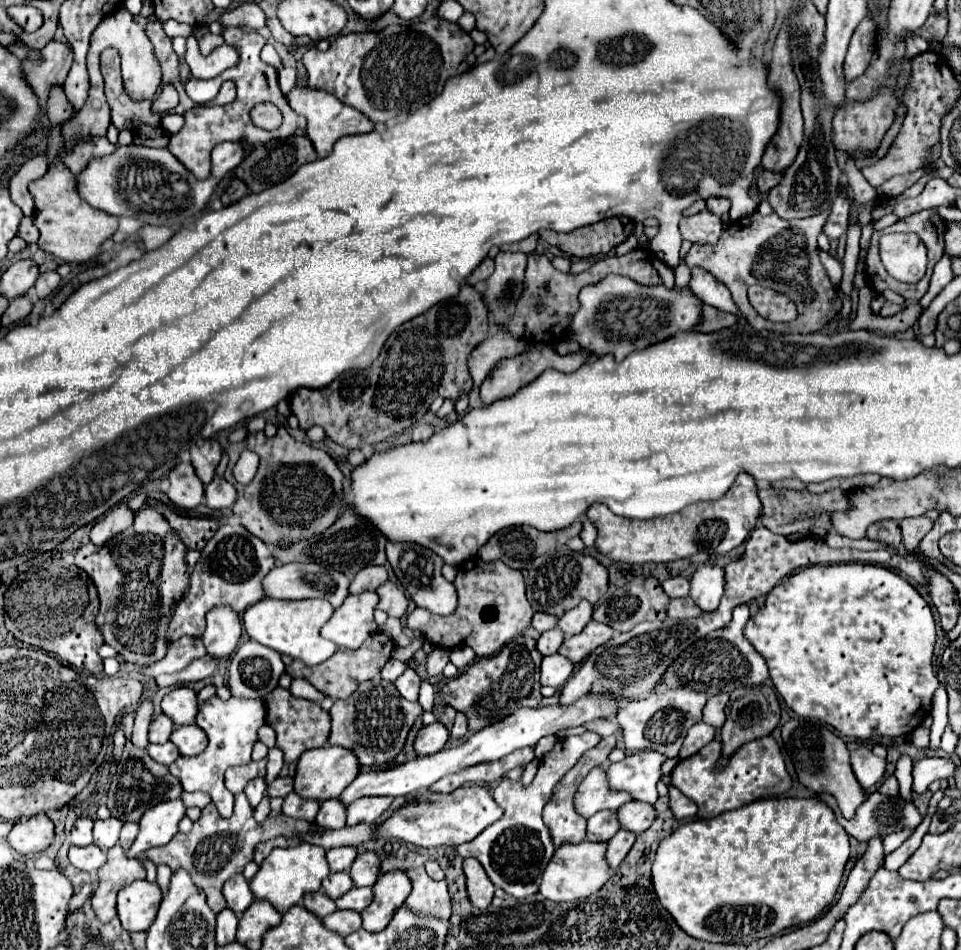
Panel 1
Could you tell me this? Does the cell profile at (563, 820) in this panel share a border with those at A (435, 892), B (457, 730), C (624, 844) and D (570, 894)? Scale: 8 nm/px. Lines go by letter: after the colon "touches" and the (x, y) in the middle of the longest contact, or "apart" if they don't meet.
A: apart
B: apart
C: apart
D: touches (570, 842)

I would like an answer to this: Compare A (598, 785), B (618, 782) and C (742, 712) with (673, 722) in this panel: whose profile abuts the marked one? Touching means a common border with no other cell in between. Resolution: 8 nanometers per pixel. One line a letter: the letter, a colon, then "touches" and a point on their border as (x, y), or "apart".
A: apart
B: touches (649, 749)
C: apart

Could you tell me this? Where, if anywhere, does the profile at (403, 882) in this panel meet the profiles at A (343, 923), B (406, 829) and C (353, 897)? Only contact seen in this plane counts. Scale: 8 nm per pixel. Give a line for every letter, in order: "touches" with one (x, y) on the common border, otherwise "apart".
A: touches (361, 919)
B: apart
C: touches (372, 899)

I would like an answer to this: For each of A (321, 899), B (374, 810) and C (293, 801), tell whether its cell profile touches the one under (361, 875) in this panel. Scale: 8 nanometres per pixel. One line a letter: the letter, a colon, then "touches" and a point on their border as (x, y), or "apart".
A: apart
B: apart
C: apart

